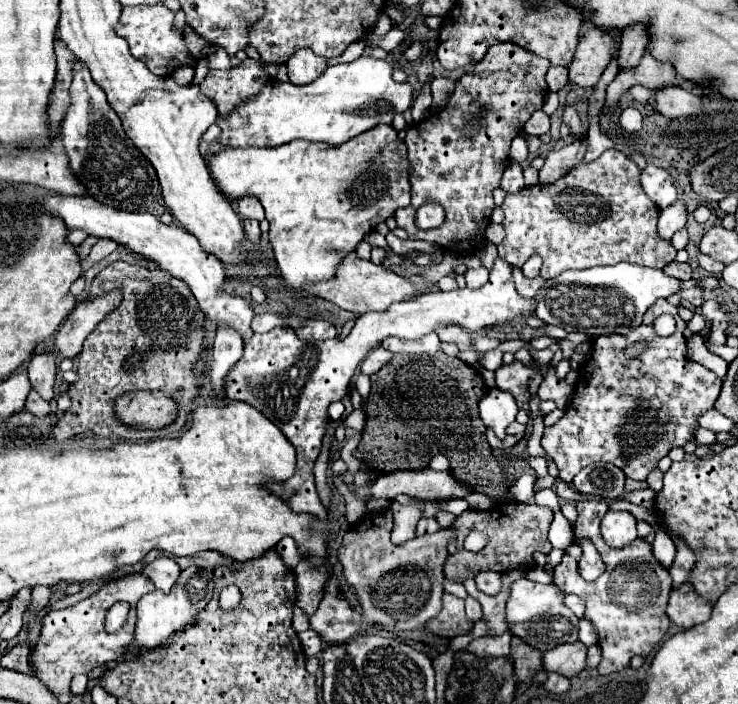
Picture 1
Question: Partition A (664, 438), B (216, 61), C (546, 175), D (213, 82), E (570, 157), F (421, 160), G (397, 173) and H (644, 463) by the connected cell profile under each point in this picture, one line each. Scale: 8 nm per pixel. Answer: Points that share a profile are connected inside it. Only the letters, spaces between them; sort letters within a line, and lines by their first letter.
A H
B
C E
D
F
G

